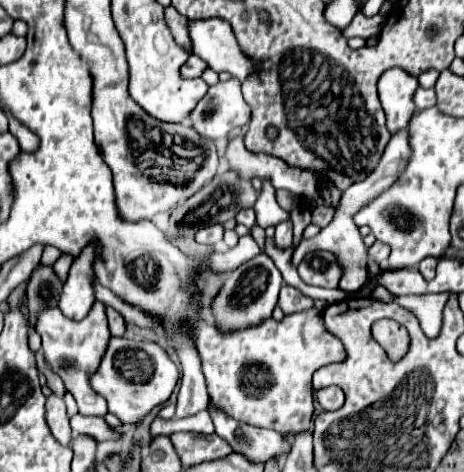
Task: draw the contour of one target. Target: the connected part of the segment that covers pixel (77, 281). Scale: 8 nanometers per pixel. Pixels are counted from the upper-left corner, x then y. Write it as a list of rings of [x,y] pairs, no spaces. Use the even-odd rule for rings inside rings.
[[[85,247],[83,253],[73,261],[69,279],[63,285],[63,293],[61,293],[61,299],[57,305],[65,317],[75,319],[75,321],[81,321],[95,303],[95,295],[93,295],[95,275],[93,275],[93,267],[91,267],[93,253],[95,253],[95,249]]]

